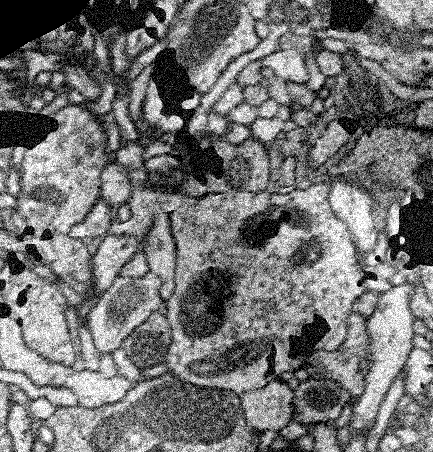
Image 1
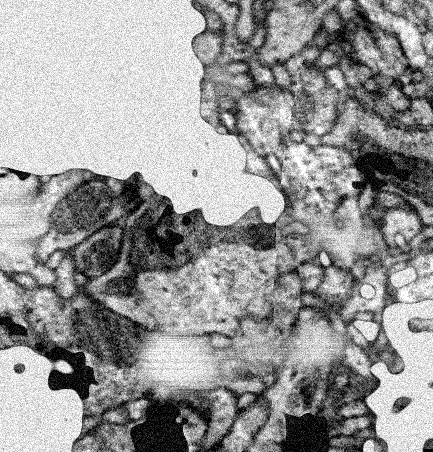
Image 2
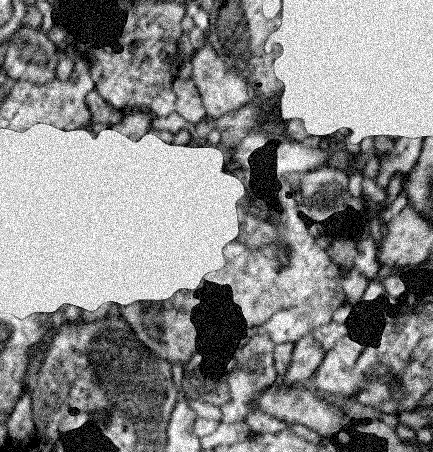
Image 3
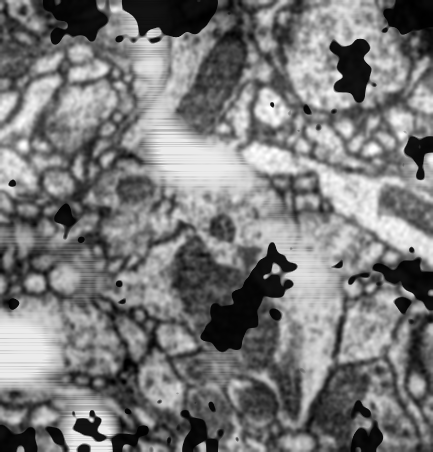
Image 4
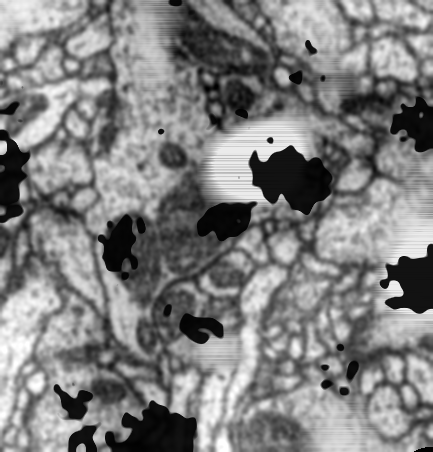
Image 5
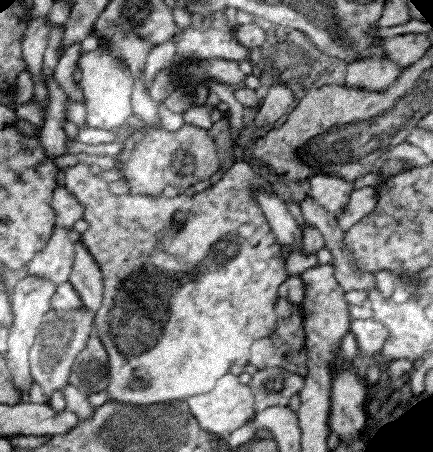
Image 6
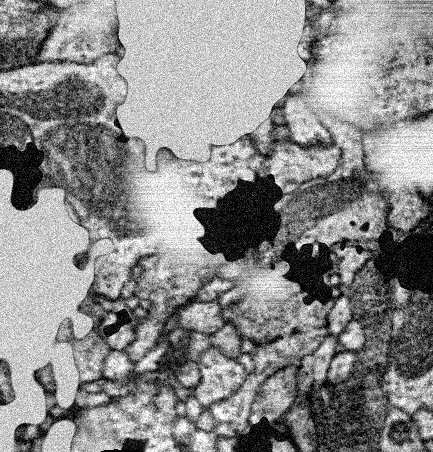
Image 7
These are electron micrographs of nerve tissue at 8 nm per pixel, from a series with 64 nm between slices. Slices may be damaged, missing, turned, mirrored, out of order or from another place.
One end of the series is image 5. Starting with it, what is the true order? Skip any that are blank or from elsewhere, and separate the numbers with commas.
5, 7, 4, 2, 6, 1, 3

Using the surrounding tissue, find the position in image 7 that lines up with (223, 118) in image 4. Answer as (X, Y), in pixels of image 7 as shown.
(299, 184)

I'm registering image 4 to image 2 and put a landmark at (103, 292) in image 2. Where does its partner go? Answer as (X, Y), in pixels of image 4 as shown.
(294, 401)

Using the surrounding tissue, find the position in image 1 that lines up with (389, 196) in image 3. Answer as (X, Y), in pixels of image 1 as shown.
(212, 115)

